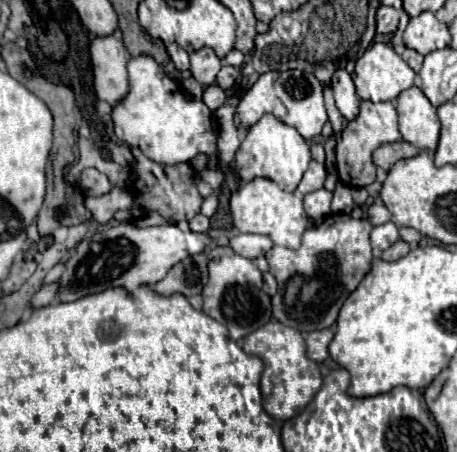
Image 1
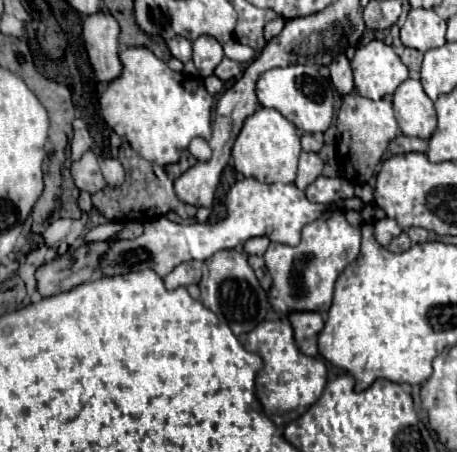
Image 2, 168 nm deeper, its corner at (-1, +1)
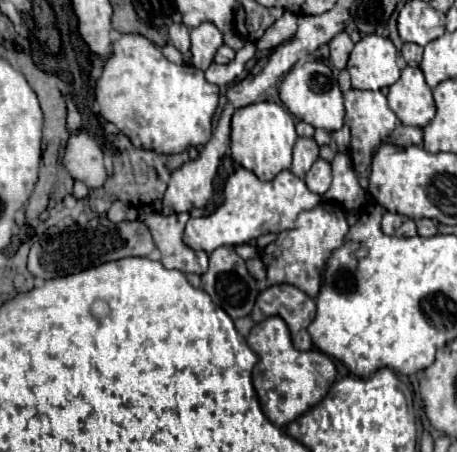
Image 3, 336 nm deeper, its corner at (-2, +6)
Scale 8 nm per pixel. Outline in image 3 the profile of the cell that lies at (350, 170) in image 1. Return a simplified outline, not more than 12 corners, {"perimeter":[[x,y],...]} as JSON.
{"perimeter":[[380,91],[344,93],[352,131],[352,165],[372,157],[398,117]]}

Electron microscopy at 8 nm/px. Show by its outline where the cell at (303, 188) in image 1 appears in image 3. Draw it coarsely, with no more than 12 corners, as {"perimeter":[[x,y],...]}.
{"perimeter":[[314,139],[294,145],[292,173],[306,177],[320,149]]}

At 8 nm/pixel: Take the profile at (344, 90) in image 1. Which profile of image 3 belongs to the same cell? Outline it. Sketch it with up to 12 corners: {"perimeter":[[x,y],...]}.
{"perimeter":[[348,33],[330,41],[330,65],[342,71],[354,43]]}

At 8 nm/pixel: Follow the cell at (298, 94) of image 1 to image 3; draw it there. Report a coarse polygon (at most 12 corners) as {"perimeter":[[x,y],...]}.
{"perimeter":[[306,61],[282,79],[280,101],[316,129],[336,131],[344,101],[332,69]]}

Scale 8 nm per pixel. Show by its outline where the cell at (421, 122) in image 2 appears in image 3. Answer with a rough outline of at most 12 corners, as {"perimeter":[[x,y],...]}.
{"perimeter":[[418,67],[390,87],[390,109],[404,125],[426,127],[436,113]]}

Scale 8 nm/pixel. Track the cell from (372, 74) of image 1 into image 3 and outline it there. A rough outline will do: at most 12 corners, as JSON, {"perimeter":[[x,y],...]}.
{"perimeter":[[362,35],[348,59],[354,89],[398,81],[398,51]]}

